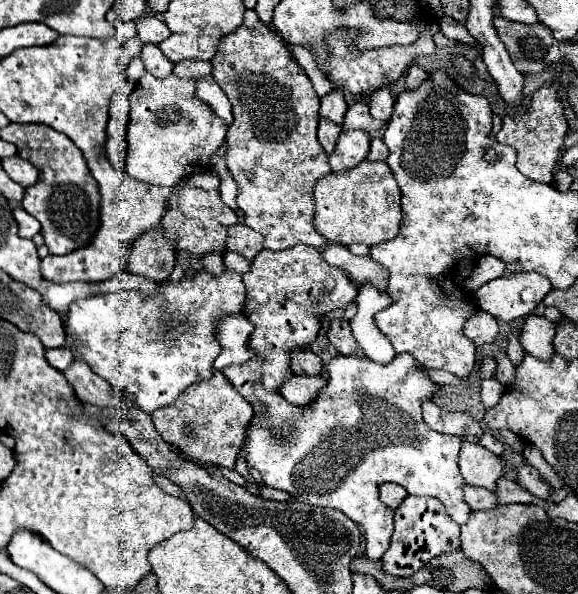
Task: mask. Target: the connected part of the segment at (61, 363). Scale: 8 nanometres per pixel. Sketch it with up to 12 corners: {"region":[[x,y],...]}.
{"region":[[70,348],[46,350],[48,364],[64,370],[72,364]]}

